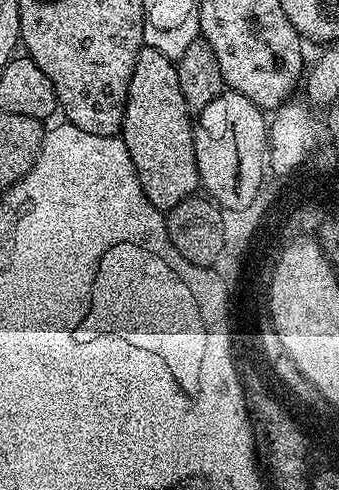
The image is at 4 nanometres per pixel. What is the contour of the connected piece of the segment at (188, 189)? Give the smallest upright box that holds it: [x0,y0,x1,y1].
[121,46,200,214]

